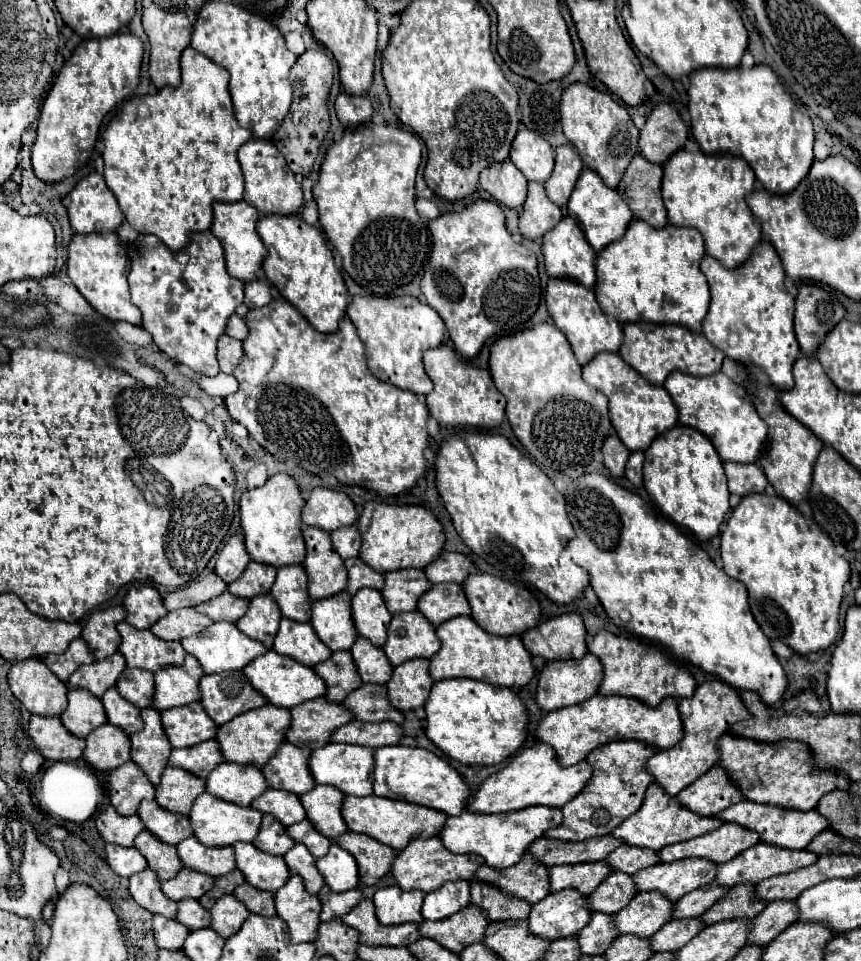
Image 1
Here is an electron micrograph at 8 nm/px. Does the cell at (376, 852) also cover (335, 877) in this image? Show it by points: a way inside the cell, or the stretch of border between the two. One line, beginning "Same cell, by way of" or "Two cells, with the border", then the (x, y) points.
Two cells, with the border (335, 841), (356, 858), (360, 885)

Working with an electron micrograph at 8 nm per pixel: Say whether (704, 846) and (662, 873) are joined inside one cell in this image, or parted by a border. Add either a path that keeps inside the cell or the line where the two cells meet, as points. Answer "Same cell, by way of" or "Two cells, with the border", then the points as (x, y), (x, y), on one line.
Two cells, with the border (661, 862), (671, 863), (672, 861), (679, 861), (680, 859), (687, 859), (690, 857), (705, 857), (706, 859), (716, 861), (716, 863), (719, 864)

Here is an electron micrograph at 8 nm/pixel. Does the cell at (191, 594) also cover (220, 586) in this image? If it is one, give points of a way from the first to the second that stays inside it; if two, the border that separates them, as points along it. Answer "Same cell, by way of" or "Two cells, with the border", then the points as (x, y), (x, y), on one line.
Same cell, by way of (205, 593)

